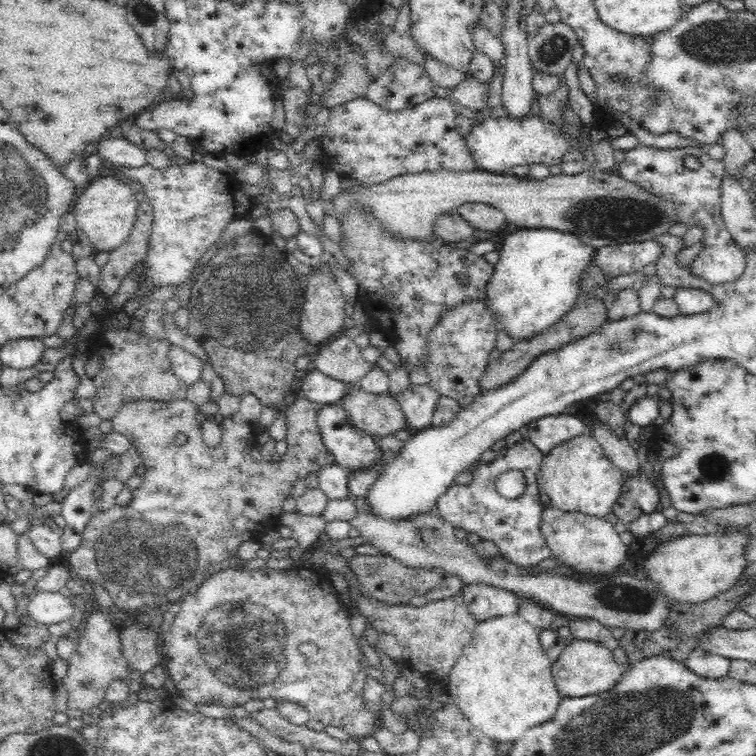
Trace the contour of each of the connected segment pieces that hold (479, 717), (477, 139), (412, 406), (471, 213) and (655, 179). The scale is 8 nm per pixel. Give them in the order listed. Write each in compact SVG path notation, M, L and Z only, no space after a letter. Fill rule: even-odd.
M519 614L481 620L476 626L472 642L469 643L452 667L444 690L450 701L465 715L468 722L480 733L499 742L514 742L532 727L554 717L563 697L557 691L551 671L553 662L542 649L537 629Z
M508 116L488 117L480 124L473 124L465 141L477 169L492 173L506 173L510 168L520 165L546 164L548 167L560 165L564 154L572 148L569 138L565 138L560 130L555 130L539 116L524 120L513 120Z
M427 385L413 386L413 388L406 389L394 397L404 413L407 426L420 430L429 426L439 397L434 389Z
M481 202L463 204L454 212L460 213L462 219L478 231L495 232L506 222L505 214L501 210Z
M638 145L637 148L626 151L626 159L616 163L614 171L620 177L640 185L644 191L672 201L676 207L675 223L704 229L704 238L700 241L703 243L703 249L689 267L692 276L703 278L715 285L740 278L745 269L745 254L732 239L721 215L720 187L722 177L726 174L726 164L722 160L714 160L706 151L706 147L703 146L662 150L662 148ZM686 156L698 157L702 163L701 167L694 171L687 170L683 166L683 159Z

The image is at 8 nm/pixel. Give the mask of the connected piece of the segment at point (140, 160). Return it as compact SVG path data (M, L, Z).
M106 138L96 143L97 156L105 165L137 168L147 164L146 152L126 138Z

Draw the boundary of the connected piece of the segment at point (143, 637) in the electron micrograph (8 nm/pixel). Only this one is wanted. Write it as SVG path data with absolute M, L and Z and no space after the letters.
M126 623L126 629L120 634L120 642L123 645L124 658L129 662L129 667L139 670L142 674L158 667L162 660L160 649L156 640L158 631L138 627L138 624Z

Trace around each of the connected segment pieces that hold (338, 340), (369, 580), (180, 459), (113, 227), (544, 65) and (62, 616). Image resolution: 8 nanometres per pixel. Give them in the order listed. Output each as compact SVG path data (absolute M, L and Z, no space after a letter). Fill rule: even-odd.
M343 333L337 334L313 351L313 368L330 378L334 378L334 380L356 384L368 372L372 372L372 366L374 366L364 359L360 350L361 348L358 347L355 339L349 338Z
M357 555L347 559L347 562L370 597L388 605L409 604L413 597L425 595L446 577L440 568L404 567L400 561L388 555Z
M300 396L299 398L290 398L286 405L283 407L285 412L286 422L286 435L287 452L282 456L280 462L276 461L254 461L250 456L252 448L258 447L256 444L256 435L254 434L252 423L248 422L239 412L231 414L230 417L225 417L220 422L220 428L222 432L221 443L210 447L202 441L202 429L201 424L194 419L196 405L192 404L186 399L173 400L170 402L164 401L152 401L152 400L128 400L128 402L122 402L120 410L116 412L116 416L111 418L113 422L113 429L120 434L123 434L128 440L131 440L133 446L137 449L140 458L143 459L143 466L145 466L145 473L143 475L143 481L141 485L133 490L132 499L130 503L125 506L113 505L109 509L97 512L85 526L84 532L82 532L82 540L80 544L68 554L68 564L72 568L72 574L75 575L77 580L80 580L87 587L92 583L102 586L104 590L110 593L112 601L116 610L127 614L143 611L144 609L150 609L167 603L173 603L175 601L182 600L189 593L194 593L204 582L204 576L208 570L211 570L213 565L221 563L226 558L236 556L238 546L244 540L255 540L264 532L272 530L279 523L279 516L284 512L282 510L282 503L287 496L290 496L290 489L292 483L298 478L305 478L307 475L316 474L322 466L326 464L326 456L329 455L329 450L323 443L322 436L320 434L316 417L318 409L308 399ZM177 434L185 434L188 442L185 445L175 445L174 437Z
M98 176L88 183L74 198L71 208L78 229L82 230L99 251L110 252L128 241L130 232L136 223L138 200L130 189L127 180L114 176Z
M562 21L554 24L546 22L535 36L527 38L531 65L536 71L564 76L578 41L571 26Z
M37 592L28 602L28 615L40 624L56 624L76 616L70 598L52 592Z

